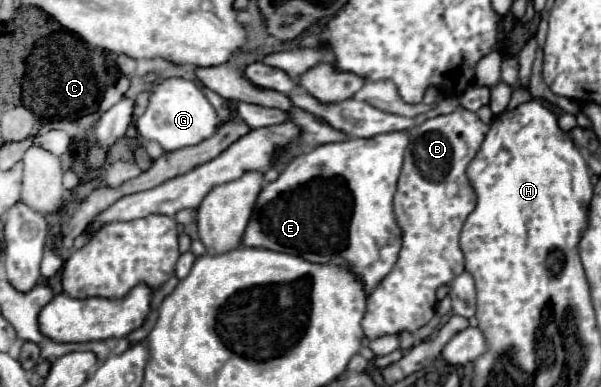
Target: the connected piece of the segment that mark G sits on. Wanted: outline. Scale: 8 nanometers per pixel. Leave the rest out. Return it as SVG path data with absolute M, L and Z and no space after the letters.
M145 72L143 80L151 84L149 106L141 118L135 120L135 128L139 136L147 142L157 142L163 152L173 152L183 146L193 146L213 136L219 128L219 116L203 92L185 78L161 78L155 72Z

